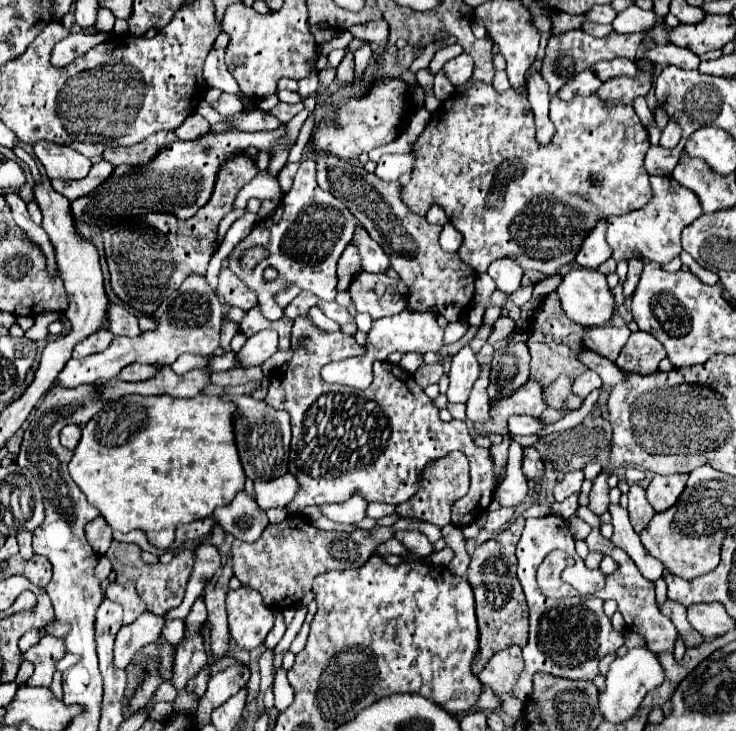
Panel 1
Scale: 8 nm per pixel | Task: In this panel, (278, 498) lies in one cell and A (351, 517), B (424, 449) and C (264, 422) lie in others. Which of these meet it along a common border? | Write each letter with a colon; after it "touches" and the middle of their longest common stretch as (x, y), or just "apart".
A: apart
B: touches (298, 483)
C: touches (271, 479)

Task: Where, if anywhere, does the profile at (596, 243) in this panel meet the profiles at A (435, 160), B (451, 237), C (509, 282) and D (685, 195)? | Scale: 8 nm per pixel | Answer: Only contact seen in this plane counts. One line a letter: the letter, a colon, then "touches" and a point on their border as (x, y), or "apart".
A: touches (586, 236)
B: apart
C: apart
D: touches (606, 240)

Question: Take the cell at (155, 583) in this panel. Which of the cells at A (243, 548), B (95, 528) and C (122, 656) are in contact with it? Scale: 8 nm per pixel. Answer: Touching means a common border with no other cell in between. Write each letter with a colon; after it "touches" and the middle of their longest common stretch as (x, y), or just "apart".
A: apart
B: touches (109, 547)
C: touches (156, 613)

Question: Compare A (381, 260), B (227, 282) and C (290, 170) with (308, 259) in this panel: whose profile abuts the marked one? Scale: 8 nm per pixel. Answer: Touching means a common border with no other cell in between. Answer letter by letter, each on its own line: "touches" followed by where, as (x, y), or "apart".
A: touches (353, 232)
B: touches (245, 283)
C: touches (294, 178)

